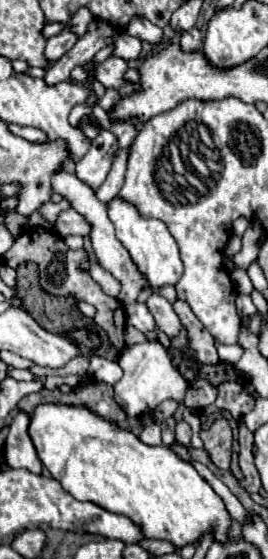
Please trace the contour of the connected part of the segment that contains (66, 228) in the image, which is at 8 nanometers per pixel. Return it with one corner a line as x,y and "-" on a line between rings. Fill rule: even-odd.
73,208
63,210
57,216
57,230
61,236
69,236
69,234
77,234
77,236
89,236
89,224
87,220
83,220
83,216
79,216
79,212
75,212

